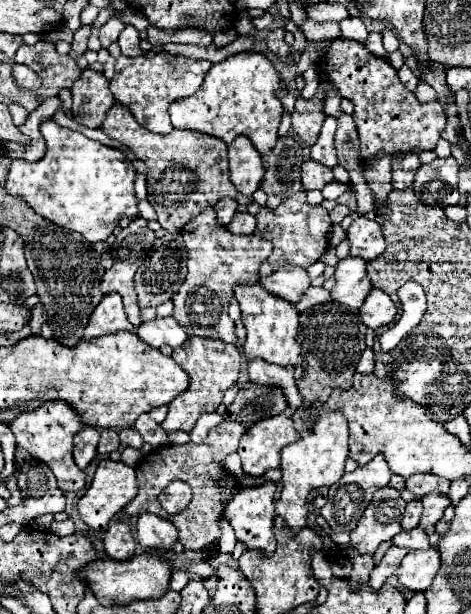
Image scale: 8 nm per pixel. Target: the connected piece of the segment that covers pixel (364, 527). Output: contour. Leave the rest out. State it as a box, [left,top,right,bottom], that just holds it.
[350,487,406,553]

